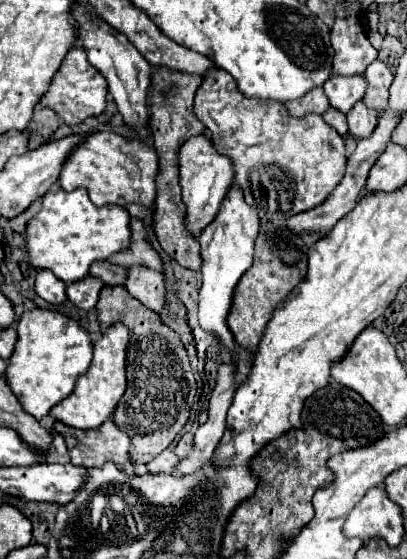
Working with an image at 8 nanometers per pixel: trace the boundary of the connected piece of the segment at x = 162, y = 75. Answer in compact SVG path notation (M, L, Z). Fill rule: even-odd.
M159 68L153 72L153 118L151 118L151 132L153 132L153 146L159 152L159 196L155 198L153 206L153 232L161 244L161 248L175 258L181 266L199 270L201 256L199 256L199 240L187 228L187 208L181 200L181 184L179 184L179 148L191 136L201 134L205 128L193 112L193 98L203 82L201 76L185 76L183 72L175 72L169 68Z

